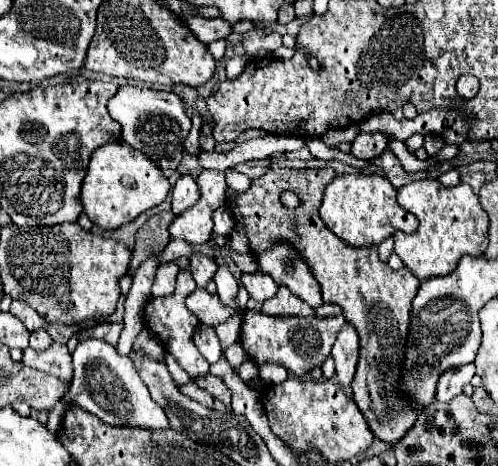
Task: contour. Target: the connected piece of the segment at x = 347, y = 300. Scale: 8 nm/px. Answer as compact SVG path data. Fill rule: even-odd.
M331 167L271 169L252 180L249 191L233 195L233 203L227 207L233 215L233 221L245 231L253 257L259 257L265 249L271 249L275 242L289 243L309 265L321 287L323 301L337 303L345 309L343 315L357 329L361 343L357 373L351 383L353 399L367 417L375 437L393 445L413 427L419 415L419 407L407 403L405 397L399 397L397 389L409 329L409 311L419 287L419 279L413 277L413 273L409 273L405 267L399 271L389 269L389 265L377 257L377 247L351 247L325 227L319 217L319 205L323 191L333 177L335 171ZM285 190L297 193L301 200L299 207L292 210L284 208L280 194ZM377 303L381 303L381 309L387 311L375 309Z

